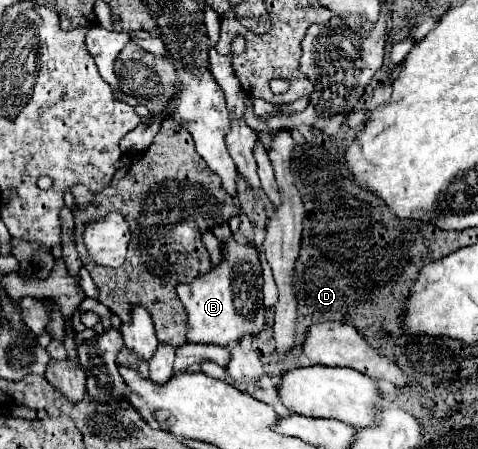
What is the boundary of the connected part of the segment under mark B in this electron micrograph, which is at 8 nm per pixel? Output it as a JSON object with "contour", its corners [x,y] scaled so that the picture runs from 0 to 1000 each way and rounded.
{"contour":[[[487,521],[462,539],[467,579],[441,597],[441,606],[425,610],[425,619],[408,619],[408,628],[374,633],[370,655],[387,677],[395,699],[395,735],[391,757],[408,766],[458,766],[479,771],[508,753],[513,744],[538,744],[554,722],[550,690],[550,610],[542,561],[525,539],[504,539]]]}

